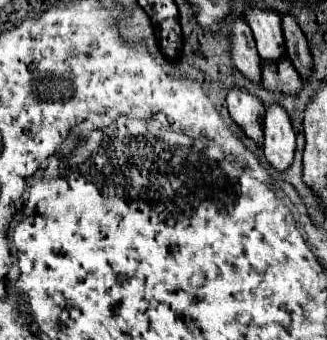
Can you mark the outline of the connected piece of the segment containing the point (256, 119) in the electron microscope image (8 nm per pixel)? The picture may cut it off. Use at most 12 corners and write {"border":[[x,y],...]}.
{"border":[[230,87],[228,113],[262,145],[264,103],[244,87]]}

